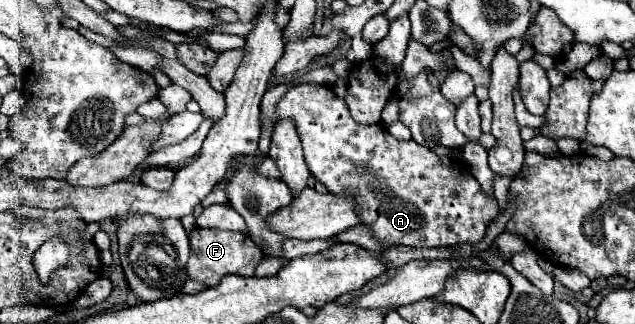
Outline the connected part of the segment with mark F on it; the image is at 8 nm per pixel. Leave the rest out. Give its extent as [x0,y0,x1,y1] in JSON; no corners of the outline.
[188,228,262,286]

